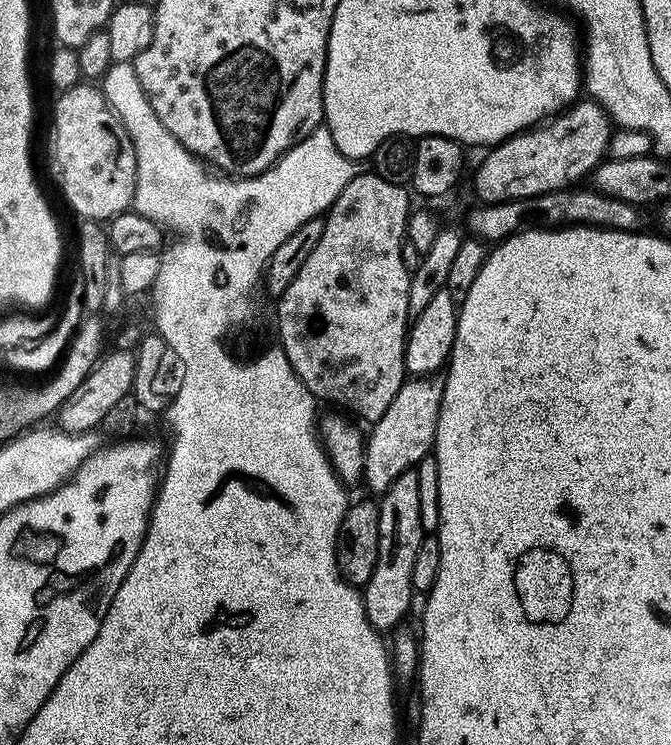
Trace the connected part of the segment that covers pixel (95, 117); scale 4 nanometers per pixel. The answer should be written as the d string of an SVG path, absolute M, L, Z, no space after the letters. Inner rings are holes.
M81 82L75 84L73 88L65 88L59 93L56 105L52 108L52 133L48 136L48 168L52 171L52 180L60 187L60 192L64 195L64 200L80 215L84 220L94 220L97 222L108 222L121 212L129 211L130 205L136 196L136 151L132 145L132 139L126 134L122 122L116 117L112 107L106 102L103 91L95 83Z

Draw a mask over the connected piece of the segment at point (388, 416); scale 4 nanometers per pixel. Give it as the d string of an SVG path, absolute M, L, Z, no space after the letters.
M433 374L405 379L403 386L394 394L386 414L371 425L372 433L367 433L364 446L365 464L363 486L372 494L382 494L392 485L394 478L403 472L411 472L416 465L433 451L436 443L436 427L442 406L444 376Z

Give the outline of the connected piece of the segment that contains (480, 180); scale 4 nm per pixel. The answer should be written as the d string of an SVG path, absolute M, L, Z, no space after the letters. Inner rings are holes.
M591 98L577 99L567 110L539 123L527 132L518 132L507 140L489 147L484 161L476 168L476 177L472 184L476 187L477 201L485 204L505 204L511 200L529 200L543 192L559 192L560 189L576 186L580 180L589 177L600 161L609 155L608 144L611 141L614 125L608 113Z

